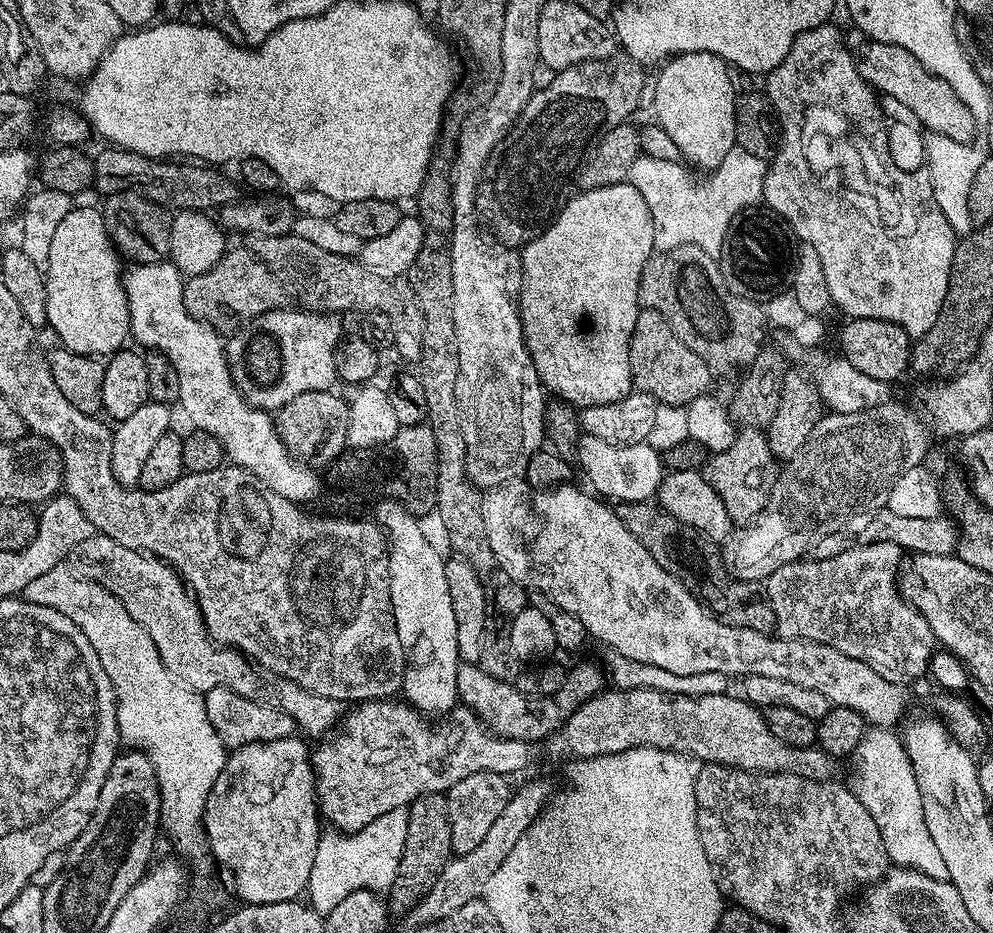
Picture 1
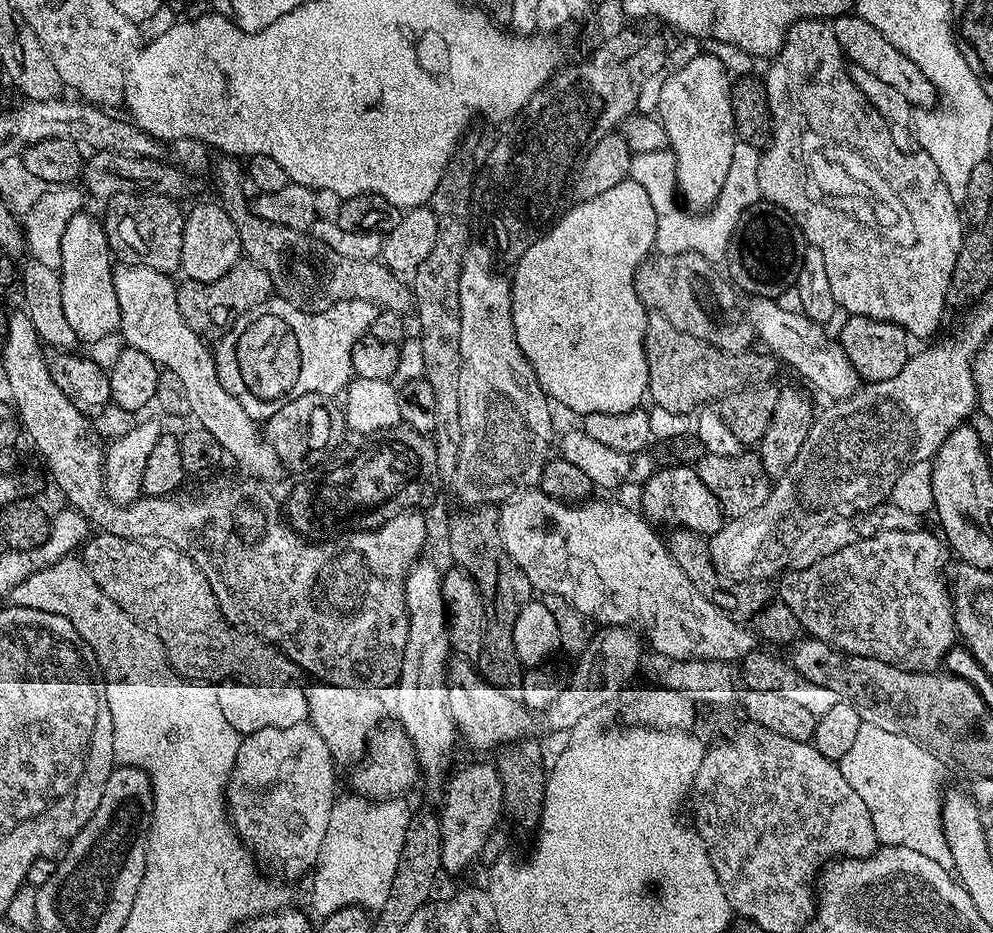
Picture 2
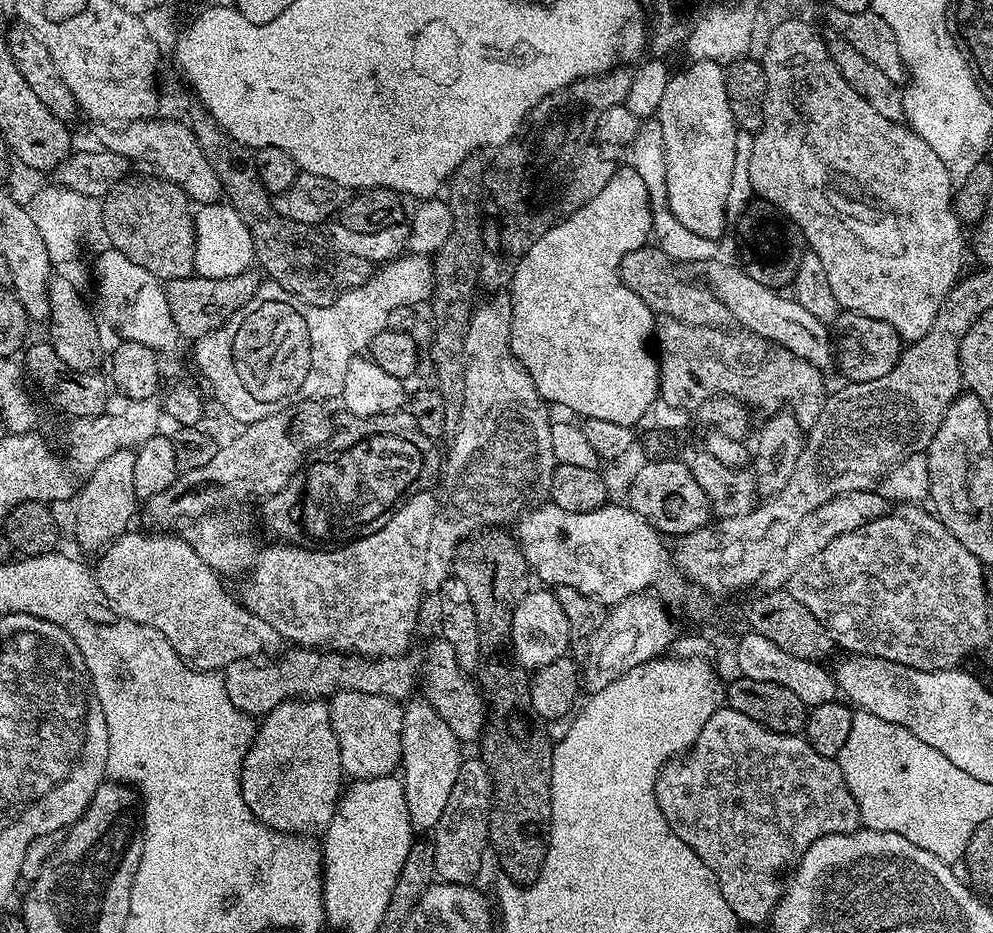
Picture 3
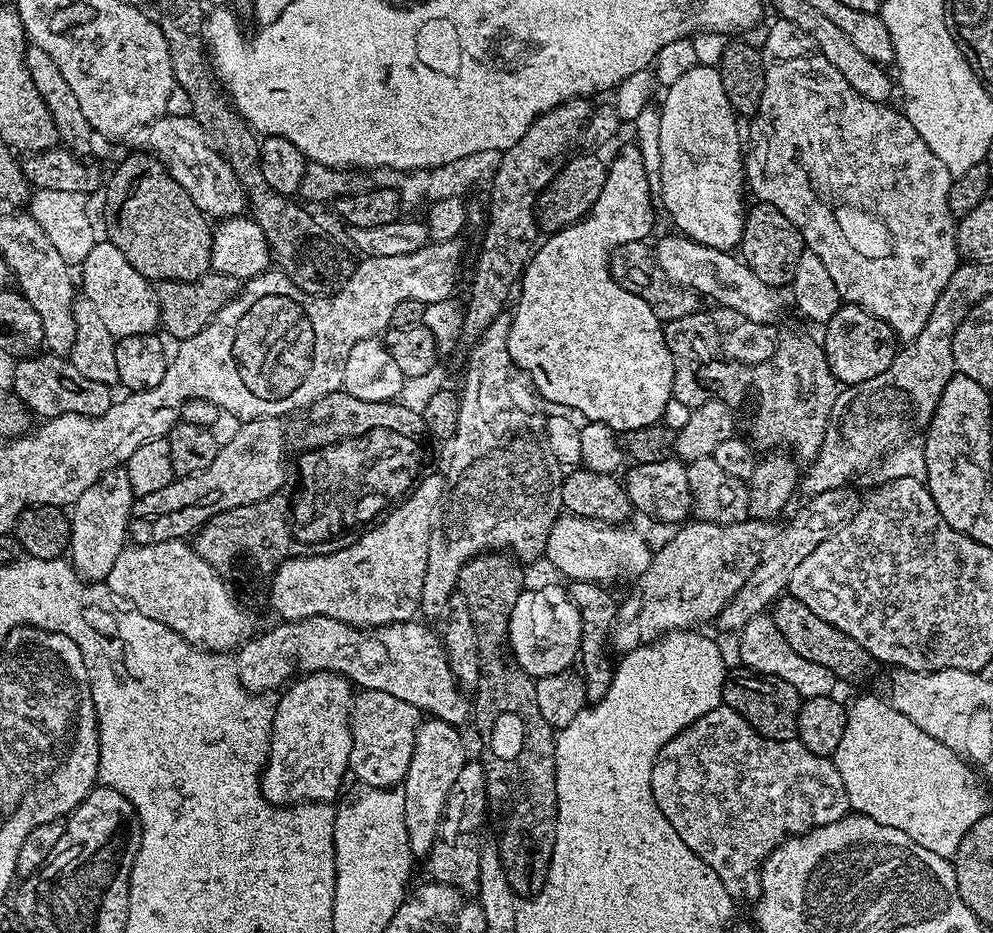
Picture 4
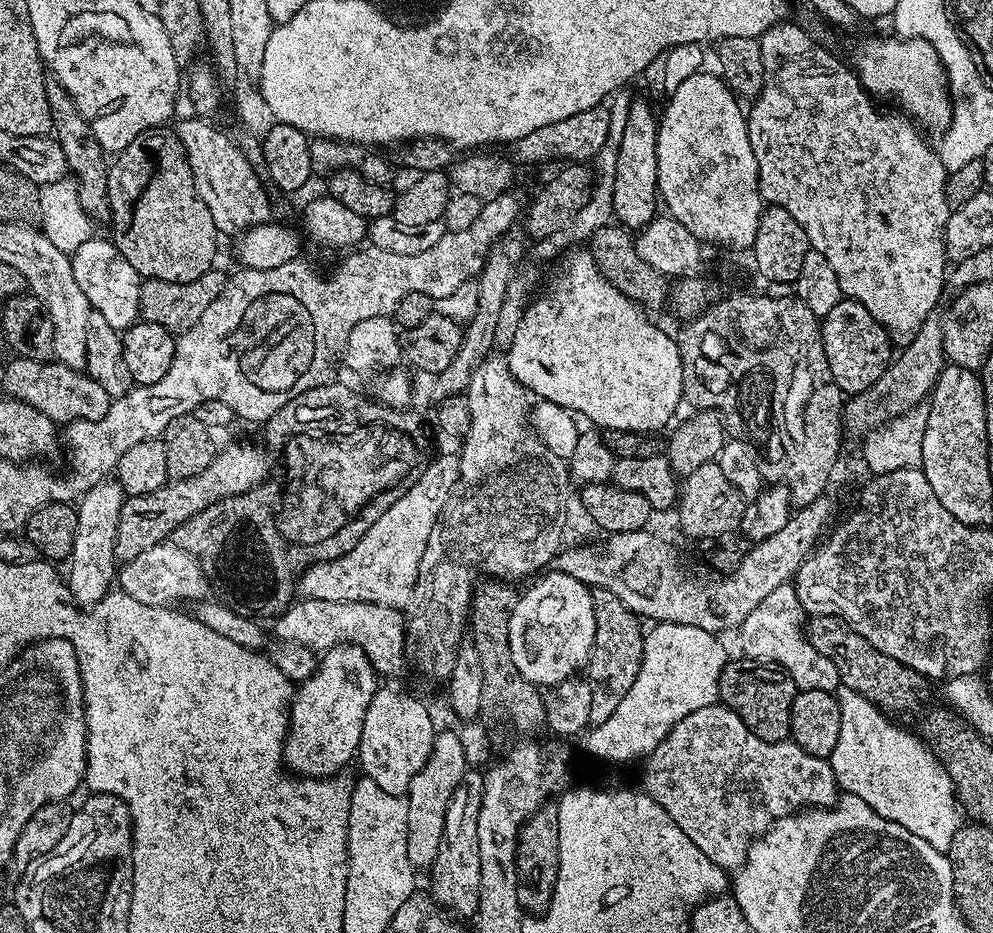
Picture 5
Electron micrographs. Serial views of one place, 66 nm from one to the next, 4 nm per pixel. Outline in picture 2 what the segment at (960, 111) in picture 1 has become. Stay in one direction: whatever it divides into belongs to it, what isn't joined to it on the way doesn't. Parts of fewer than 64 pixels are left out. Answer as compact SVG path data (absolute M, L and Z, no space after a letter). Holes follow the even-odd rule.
M845 14L835 17L831 26L834 38L838 38L838 46L855 67L870 70L874 78L882 78L882 82L894 86L894 90L898 90L898 94L904 95L917 109L928 110L935 105L932 103L937 103L936 87L932 85L930 78L926 78L926 74L922 74L922 70L918 70L918 66L910 62L910 58L906 58L906 54L902 54L902 50L898 50L894 42L890 42L882 33L874 30L870 22L855 14Z

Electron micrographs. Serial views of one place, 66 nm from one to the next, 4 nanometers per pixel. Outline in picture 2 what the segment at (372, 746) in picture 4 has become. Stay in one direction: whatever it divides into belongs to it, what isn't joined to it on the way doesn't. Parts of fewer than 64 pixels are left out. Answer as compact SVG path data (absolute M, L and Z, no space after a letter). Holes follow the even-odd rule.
M326 686L302 693L309 723L326 741L332 759L337 765L357 765L367 755L368 741L372 731L381 723L384 712L383 695L366 687Z

